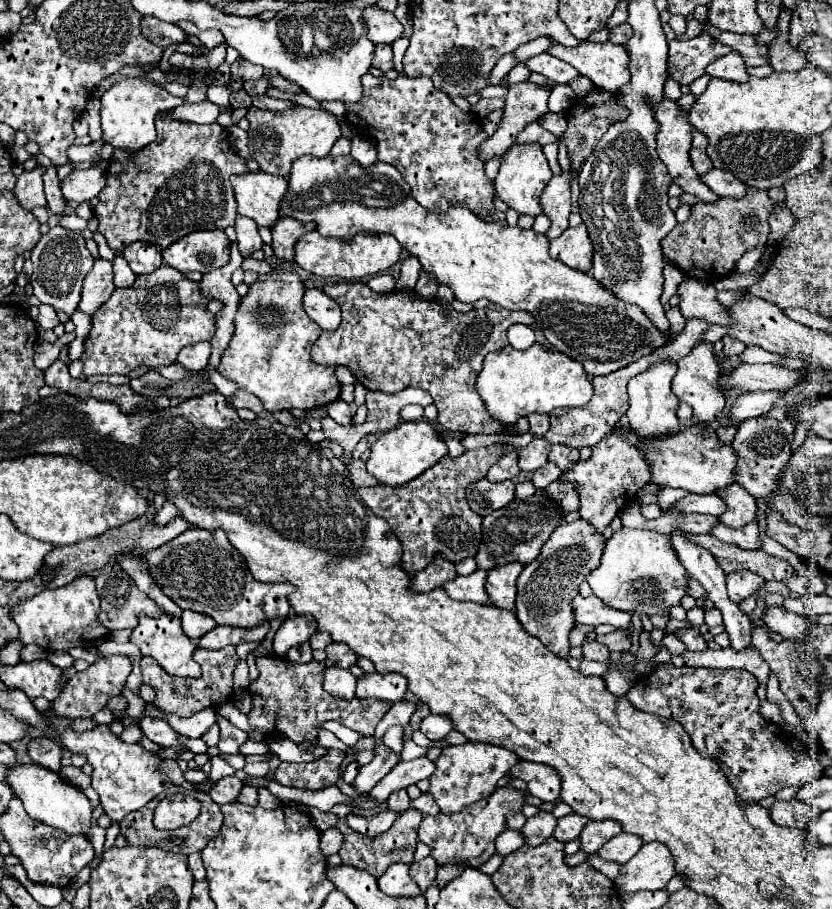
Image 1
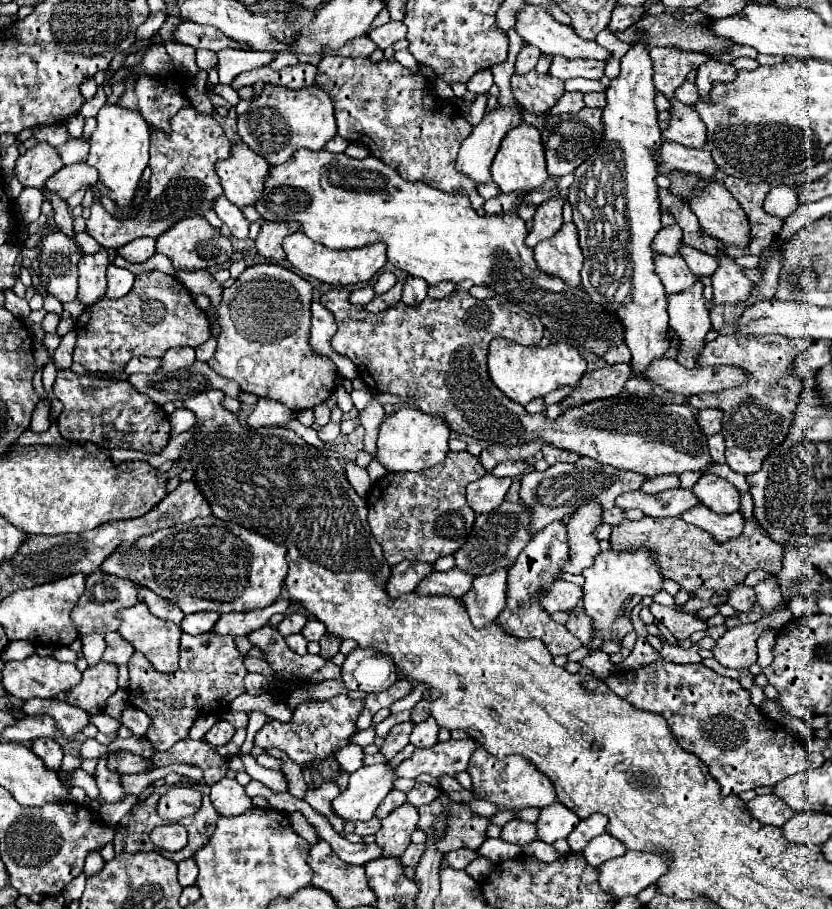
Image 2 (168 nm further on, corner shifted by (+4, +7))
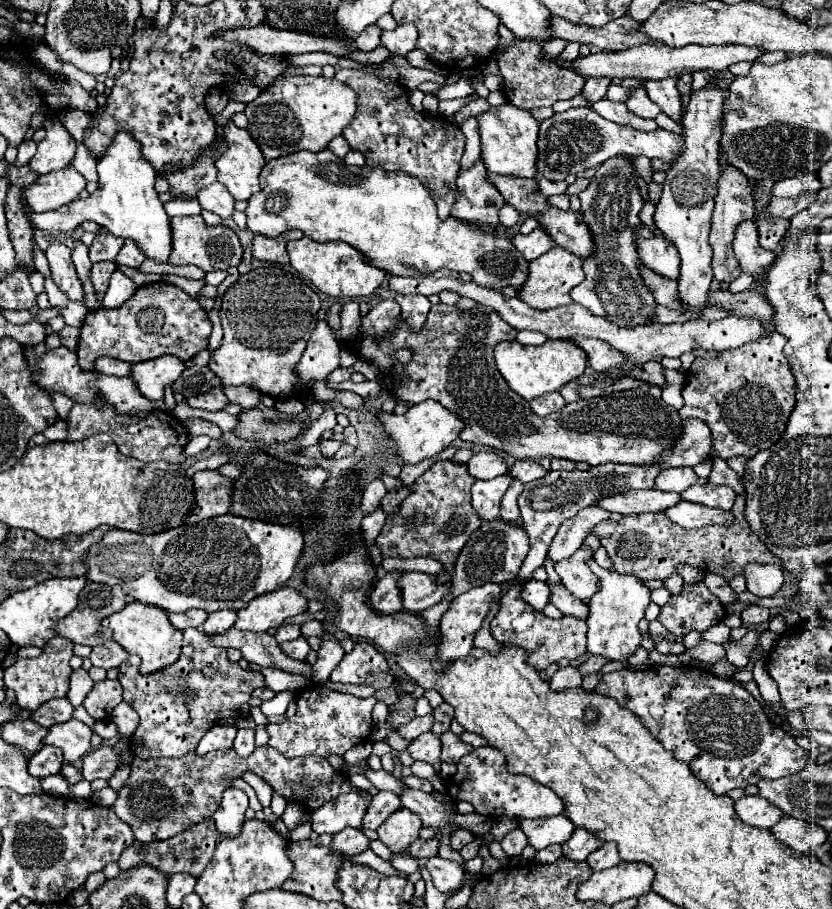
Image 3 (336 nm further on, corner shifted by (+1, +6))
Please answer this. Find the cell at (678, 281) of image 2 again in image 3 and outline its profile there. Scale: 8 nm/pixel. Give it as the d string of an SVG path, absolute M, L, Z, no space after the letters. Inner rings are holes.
M652 236L652 238L636 238L636 250L640 256L640 262L654 272L660 272L668 278L678 278L680 272L680 256L676 252L676 246L666 240L664 236Z

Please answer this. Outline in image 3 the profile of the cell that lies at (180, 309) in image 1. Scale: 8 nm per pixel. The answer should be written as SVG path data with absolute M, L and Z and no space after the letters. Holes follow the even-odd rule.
M154 282L140 286L120 308L98 308L96 312L88 312L78 338L78 364L84 370L94 370L94 360L100 356L136 364L164 354L172 354L186 362L206 348L210 332L212 324L208 314L196 298L172 284Z

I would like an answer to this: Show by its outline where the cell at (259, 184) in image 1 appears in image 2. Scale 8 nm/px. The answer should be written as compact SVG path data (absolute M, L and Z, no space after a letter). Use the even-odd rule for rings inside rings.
M243 143L231 147L231 157L217 161L217 175L221 177L221 187L225 197L239 209L255 205L263 191L265 179L269 177L269 163L249 151Z

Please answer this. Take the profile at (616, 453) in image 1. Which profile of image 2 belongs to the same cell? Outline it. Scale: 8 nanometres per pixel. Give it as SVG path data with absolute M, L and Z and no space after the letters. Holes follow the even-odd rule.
M591 501L591 503L579 507L575 511L573 519L567 523L571 561L563 567L563 571L579 575L585 567L593 565L593 557L601 551L599 541L593 535L595 527L599 527L603 523L601 513L603 513L601 505L597 501Z

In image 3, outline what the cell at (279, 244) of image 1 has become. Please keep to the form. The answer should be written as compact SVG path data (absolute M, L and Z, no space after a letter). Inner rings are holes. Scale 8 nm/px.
M290 232L280 238L266 238L266 236L254 236L252 240L252 256L264 262L276 262L276 264L288 264L288 254L286 254L286 242L288 240L298 240L302 232Z

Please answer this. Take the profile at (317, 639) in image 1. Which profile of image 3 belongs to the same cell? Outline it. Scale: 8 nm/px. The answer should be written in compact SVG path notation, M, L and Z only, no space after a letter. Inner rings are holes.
M308 620L302 624L302 636L308 638L308 636L322 636L324 634L324 626L322 622L318 620Z

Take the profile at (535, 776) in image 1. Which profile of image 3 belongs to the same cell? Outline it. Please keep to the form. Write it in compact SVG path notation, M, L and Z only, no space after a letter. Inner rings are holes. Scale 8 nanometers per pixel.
M492 746L476 748L468 756L460 758L456 766L458 766L456 774L446 780L446 792L454 802L456 800L470 802L478 814L490 818L518 818L518 820L550 818L562 814L562 800L552 790L548 790L548 786L542 786L540 782L528 776L510 774L506 770L504 754Z

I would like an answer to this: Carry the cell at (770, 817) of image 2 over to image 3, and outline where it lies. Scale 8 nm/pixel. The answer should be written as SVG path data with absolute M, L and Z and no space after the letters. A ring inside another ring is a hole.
M742 796L736 800L736 814L744 824L756 828L772 828L782 818L782 812L762 796Z

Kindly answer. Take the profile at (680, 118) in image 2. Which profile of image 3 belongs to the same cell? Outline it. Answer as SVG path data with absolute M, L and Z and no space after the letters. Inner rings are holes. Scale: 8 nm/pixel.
M676 78L646 80L644 88L648 92L648 98L654 104L658 104L664 114L668 114L672 120L680 122L680 118L682 118L682 104L680 104L680 92L676 88Z

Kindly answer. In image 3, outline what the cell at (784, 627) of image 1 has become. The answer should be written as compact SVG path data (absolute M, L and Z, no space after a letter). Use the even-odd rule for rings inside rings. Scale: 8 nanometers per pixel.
M746 564L744 578L754 596L774 596L784 584L784 572L776 564Z

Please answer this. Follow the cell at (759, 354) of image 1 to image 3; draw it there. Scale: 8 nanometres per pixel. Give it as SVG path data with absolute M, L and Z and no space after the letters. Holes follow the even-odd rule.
M772 332L760 340L748 342L734 350L720 352L714 360L696 358L686 374L686 386L682 390L684 406L678 410L680 418L700 418L712 430L712 458L732 458L746 456L752 458L756 452L770 448L786 430L788 416L796 404L796 380L788 368L786 356L782 352L786 340L782 334Z

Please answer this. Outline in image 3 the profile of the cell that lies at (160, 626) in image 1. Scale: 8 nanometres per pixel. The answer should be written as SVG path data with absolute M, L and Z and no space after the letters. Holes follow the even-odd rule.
M128 602L120 612L106 618L106 626L112 630L112 640L120 644L128 654L140 656L140 672L152 674L168 664L174 664L182 648L182 632L176 630L162 608L148 608L140 602Z

